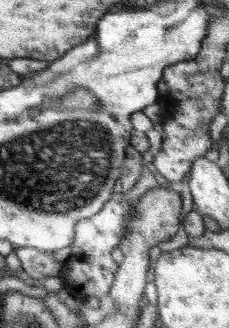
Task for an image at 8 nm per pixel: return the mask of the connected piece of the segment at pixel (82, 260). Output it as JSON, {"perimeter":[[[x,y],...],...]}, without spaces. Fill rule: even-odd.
{"perimeter":[[[124,192],[113,194],[98,214],[76,223],[75,242],[71,244],[69,259],[62,265],[61,280],[65,289],[80,300],[85,301],[88,296],[100,299],[108,295],[113,286],[114,270],[119,266],[110,252],[118,246],[134,208],[134,205],[124,201],[123,195]]]}

